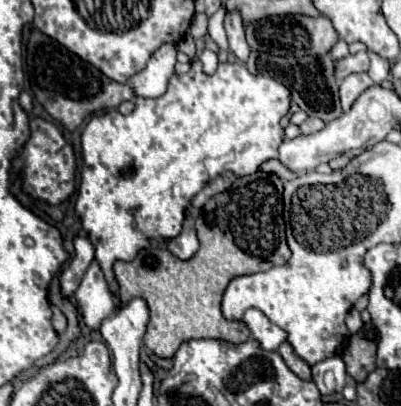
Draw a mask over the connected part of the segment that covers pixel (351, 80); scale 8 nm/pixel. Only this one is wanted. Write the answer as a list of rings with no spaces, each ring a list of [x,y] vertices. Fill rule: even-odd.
[[[354,73],[348,75],[344,81],[340,81],[340,103],[342,111],[350,111],[352,103],[358,99],[362,91],[366,91],[374,81],[370,79],[368,73]]]

